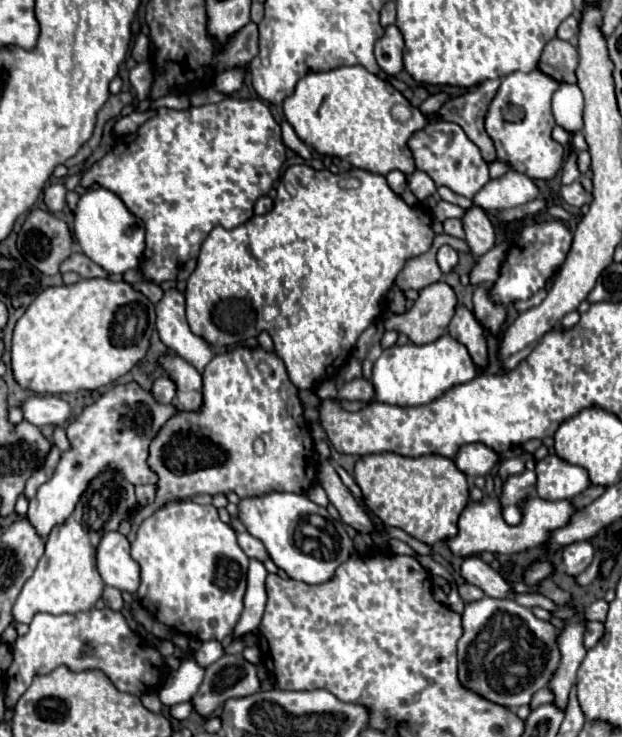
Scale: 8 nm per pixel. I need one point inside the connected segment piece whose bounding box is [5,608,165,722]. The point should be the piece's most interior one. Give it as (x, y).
(102, 639)

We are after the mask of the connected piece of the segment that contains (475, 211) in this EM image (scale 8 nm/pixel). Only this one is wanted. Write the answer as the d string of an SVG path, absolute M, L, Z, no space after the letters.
M479 206L467 208L465 214L461 216L461 222L465 228L465 240L471 248L471 252L475 256L487 254L495 244L495 226L489 220L489 216L485 214L485 210Z

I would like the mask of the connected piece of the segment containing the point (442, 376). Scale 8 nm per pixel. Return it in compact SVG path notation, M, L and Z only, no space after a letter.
M443 334L431 344L405 344L385 348L383 354L373 364L371 382L375 386L375 400L397 404L397 406L421 406L439 398L451 386L469 382L477 376L477 366L473 364L467 348L455 338Z

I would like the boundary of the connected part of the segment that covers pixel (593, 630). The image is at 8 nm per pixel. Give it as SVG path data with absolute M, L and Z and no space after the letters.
M587 622L585 624L585 640L583 640L583 644L585 644L587 650L593 648L599 642L601 636L603 636L603 624L601 622Z

